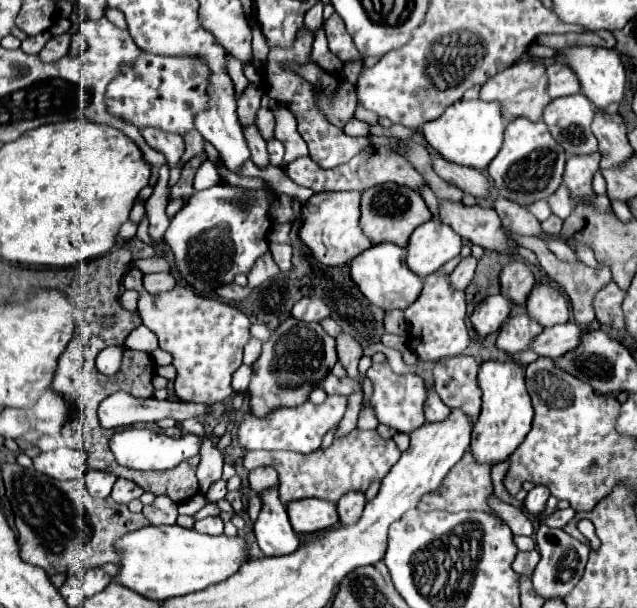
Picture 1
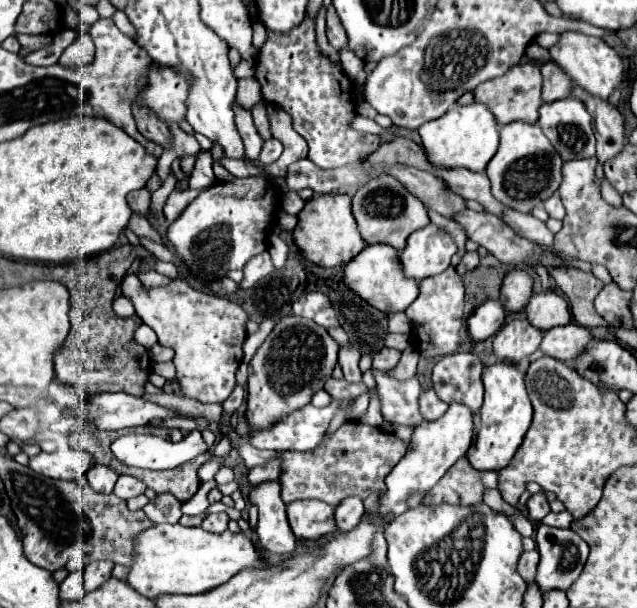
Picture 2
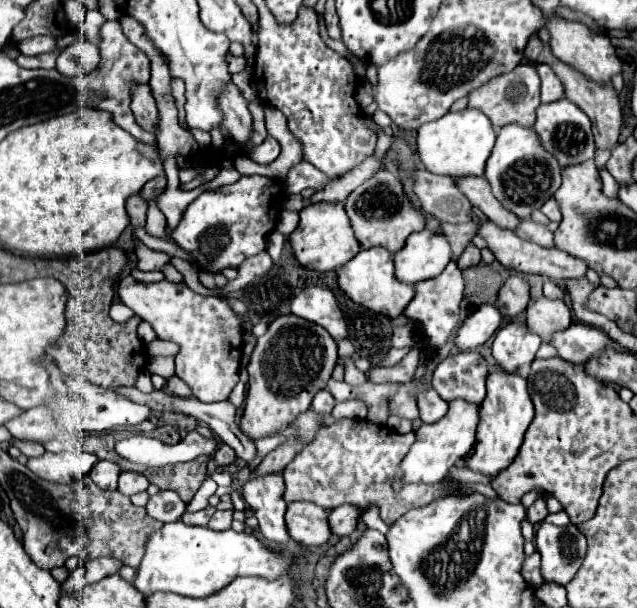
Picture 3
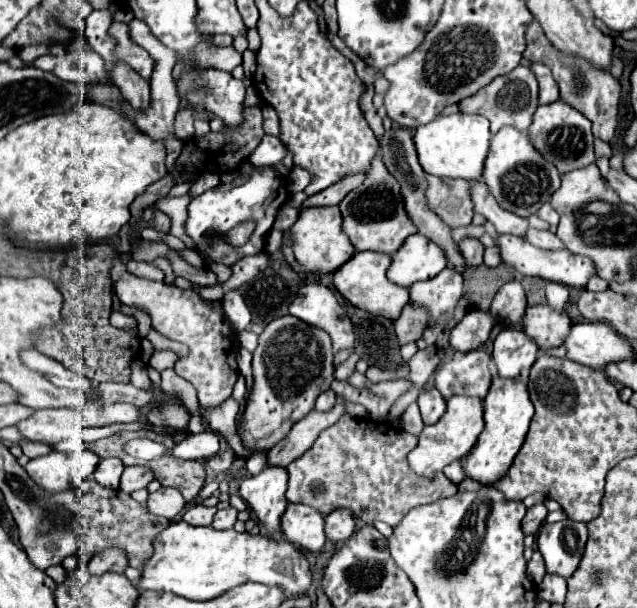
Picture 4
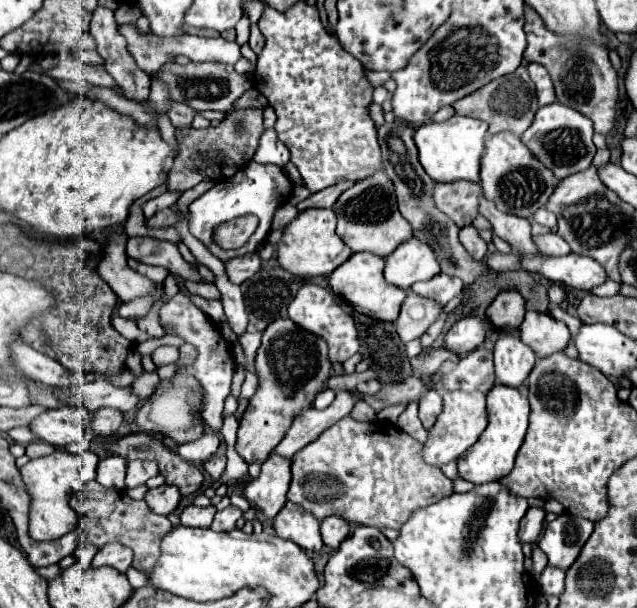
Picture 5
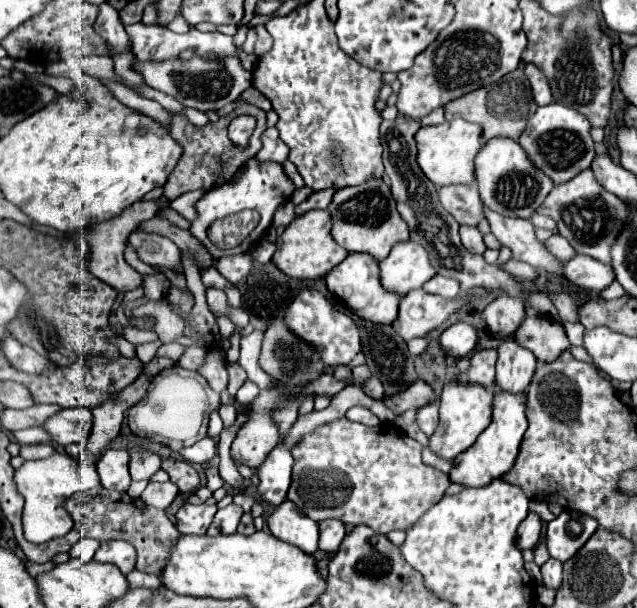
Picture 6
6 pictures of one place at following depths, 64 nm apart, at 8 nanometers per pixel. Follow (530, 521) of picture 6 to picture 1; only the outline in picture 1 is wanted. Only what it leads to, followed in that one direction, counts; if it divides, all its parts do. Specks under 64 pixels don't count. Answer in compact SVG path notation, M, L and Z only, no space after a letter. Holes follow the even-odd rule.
M536 486L534 490L530 490L526 500L524 500L524 508L528 510L528 514L532 514L532 516L542 514L544 508L546 508L548 496L550 496L550 492L548 492L546 486Z

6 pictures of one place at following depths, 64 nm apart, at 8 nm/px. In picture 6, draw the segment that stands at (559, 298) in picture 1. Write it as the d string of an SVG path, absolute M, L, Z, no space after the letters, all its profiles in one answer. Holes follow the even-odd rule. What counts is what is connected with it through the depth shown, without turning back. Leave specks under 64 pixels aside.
M526 316L518 332L514 334L514 340L522 348L530 348L530 352L542 364L556 360L560 352L570 348L564 328L542 316Z

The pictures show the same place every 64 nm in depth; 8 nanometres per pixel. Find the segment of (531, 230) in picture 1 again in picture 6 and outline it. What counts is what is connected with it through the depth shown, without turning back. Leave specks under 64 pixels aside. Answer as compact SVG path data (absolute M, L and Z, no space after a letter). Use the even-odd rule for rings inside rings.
M552 234L544 244L546 244L546 248L548 248L558 260L562 260L562 262L566 262L566 260L570 260L572 256L578 254L578 252L570 246L570 242L568 242L564 236L560 236L560 234Z

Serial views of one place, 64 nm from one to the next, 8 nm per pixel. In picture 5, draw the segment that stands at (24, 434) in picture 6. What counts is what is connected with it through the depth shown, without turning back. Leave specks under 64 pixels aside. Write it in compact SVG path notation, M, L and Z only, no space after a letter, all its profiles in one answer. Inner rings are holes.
M12 428L12 430L8 432L8 436L10 436L14 442L24 444L24 446L36 440L36 436L32 436L32 430L30 430L30 428Z

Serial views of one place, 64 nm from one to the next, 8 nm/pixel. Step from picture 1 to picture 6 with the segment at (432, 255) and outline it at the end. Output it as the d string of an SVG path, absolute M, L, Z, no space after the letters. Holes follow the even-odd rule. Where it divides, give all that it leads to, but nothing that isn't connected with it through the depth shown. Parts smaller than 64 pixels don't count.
M400 242L380 262L380 282L386 290L406 296L410 290L422 288L436 270L430 266L428 252L416 242Z

